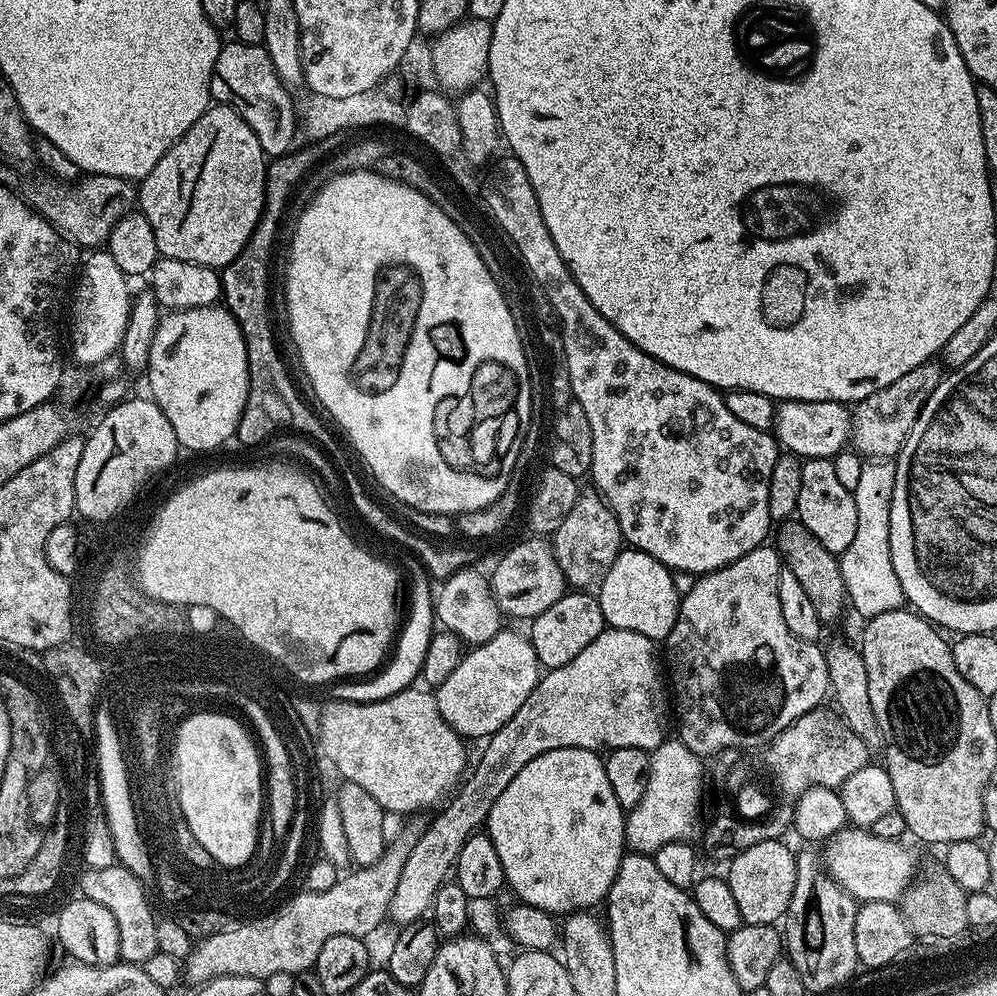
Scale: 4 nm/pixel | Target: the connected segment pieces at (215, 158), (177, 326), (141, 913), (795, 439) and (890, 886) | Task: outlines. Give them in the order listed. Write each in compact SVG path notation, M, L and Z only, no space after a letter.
M213 103L208 107L202 114L202 118L198 118L198 122L194 122L194 126L190 126L190 130L186 130L186 134L180 141L174 146L170 146L170 150L166 150L166 154L162 154L162 158L158 158L158 166L154 166L154 170L150 170L150 174L146 174L138 184L138 210L144 215L146 222L150 222L150 230L154 230L154 242L158 242L160 256L178 258L178 262L194 262L198 266L210 266L217 270L223 270L227 264L234 262L234 258L238 258L238 254L242 254L246 242L254 234L260 216L264 213L264 191L266 190L268 166L269 161L258 142L258 134L254 134L254 130L250 130L248 123L230 105Z
M216 304L191 308L190 310L177 308L161 315L158 326L154 330L154 342L150 342L150 362L148 363L146 379L148 379L148 388L152 391L149 392L150 399L160 407L162 414L166 414L166 419L169 420L170 426L176 435L177 445L181 449L189 448L192 452L212 452L215 448L222 447L228 439L231 441L235 437L236 427L240 421L240 415L244 413L246 398L248 397L248 355L246 354L246 346L238 322L228 313L227 308Z
M121 863L114 866L89 868L85 879L86 898L106 906L110 914L114 914L114 922L118 922L118 946L120 960L125 964L143 966L146 958L158 952L157 913L152 913L152 904L144 897L146 885Z
M781 400L776 404L774 436L779 447L793 456L810 460L837 456L845 451L851 432L852 413L849 405L839 400Z
M845 826L823 845L822 867L838 886L846 889L857 902L865 900L899 901L904 889L912 883L912 856L899 839L876 837L867 828Z

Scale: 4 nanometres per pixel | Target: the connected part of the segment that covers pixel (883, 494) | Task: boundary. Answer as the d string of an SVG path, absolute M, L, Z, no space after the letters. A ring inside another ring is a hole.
M874 456L864 460L862 475L854 493L858 506L858 531L854 534L854 542L850 542L850 546L846 546L846 550L838 556L847 603L863 618L886 614L905 603L902 582L898 582L898 574L894 574L888 541L895 477L895 459Z

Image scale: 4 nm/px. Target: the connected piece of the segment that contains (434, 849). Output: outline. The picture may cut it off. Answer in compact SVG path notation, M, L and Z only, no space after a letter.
M605 627L604 632L598 634L598 638L594 638L594 642L590 642L590 646L582 650L582 654L578 654L578 658L570 658L566 666L547 669L534 686L530 698L522 702L518 714L514 714L514 718L510 718L510 722L506 722L502 730L487 737L485 744L488 745L485 746L480 761L471 765L466 779L455 789L456 797L433 820L429 828L423 829L418 842L408 855L406 866L402 868L402 878L398 880L398 890L394 892L392 899L391 915L396 915L400 922L416 922L423 917L420 915L424 911L427 913L433 907L436 892L449 879L462 846L473 835L474 830L479 829L476 827L479 824L481 827L487 821L494 802L502 795L502 790L510 786L510 782L518 775L518 770L526 766L526 762L534 762L534 758L550 750L563 748L651 750L657 748L666 738L667 732L664 731L668 728L668 716L670 720L670 700L666 695L666 680L662 675L657 645L642 634L634 634L634 630Z

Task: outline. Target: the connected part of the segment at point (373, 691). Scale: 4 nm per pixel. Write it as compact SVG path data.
M416 566L412 572L412 605L408 608L408 621L403 621L398 635L394 640L394 651L390 659L375 674L355 682L336 682L331 685L331 694L337 700L354 700L367 702L369 700L389 700L394 694L409 687L412 680L421 675L426 650L432 641L434 631L434 584L423 567Z

